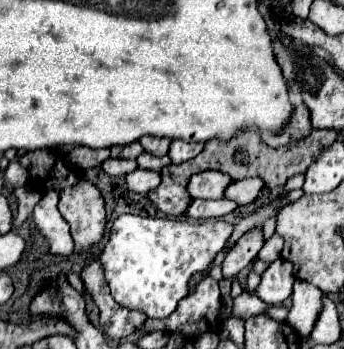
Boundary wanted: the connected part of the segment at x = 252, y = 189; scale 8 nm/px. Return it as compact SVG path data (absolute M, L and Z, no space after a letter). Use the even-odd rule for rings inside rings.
M245 178L245 180L231 182L225 188L225 196L231 198L233 202L237 202L237 204L251 204L257 198L261 188L263 188L261 178Z

